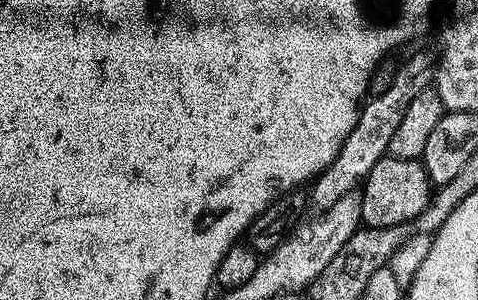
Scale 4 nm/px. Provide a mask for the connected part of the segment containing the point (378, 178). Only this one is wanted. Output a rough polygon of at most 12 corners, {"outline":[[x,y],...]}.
{"outline":[[384,156],[361,183],[362,225],[411,222],[433,185],[422,161]]}

